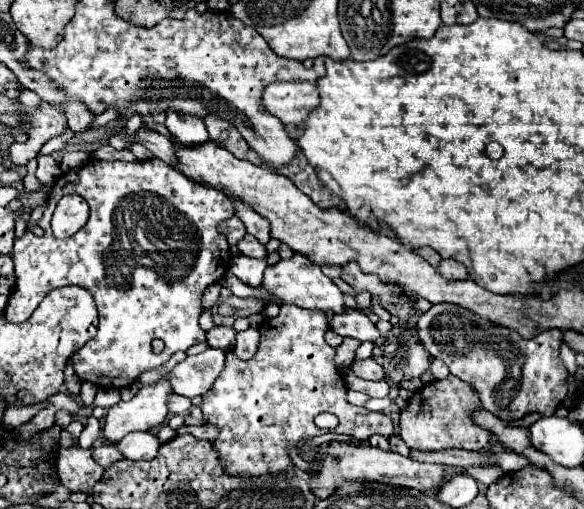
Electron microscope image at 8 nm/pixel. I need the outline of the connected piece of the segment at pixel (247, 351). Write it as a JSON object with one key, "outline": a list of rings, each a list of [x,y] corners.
{"outline":[[[249,327],[249,329],[237,333],[237,343],[233,347],[233,353],[239,359],[251,359],[255,355],[257,347],[259,347],[259,329]]]}

